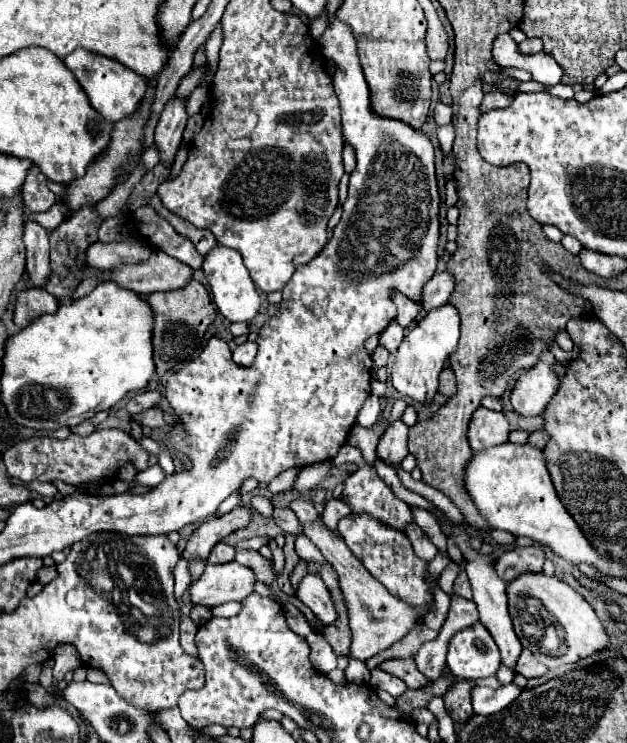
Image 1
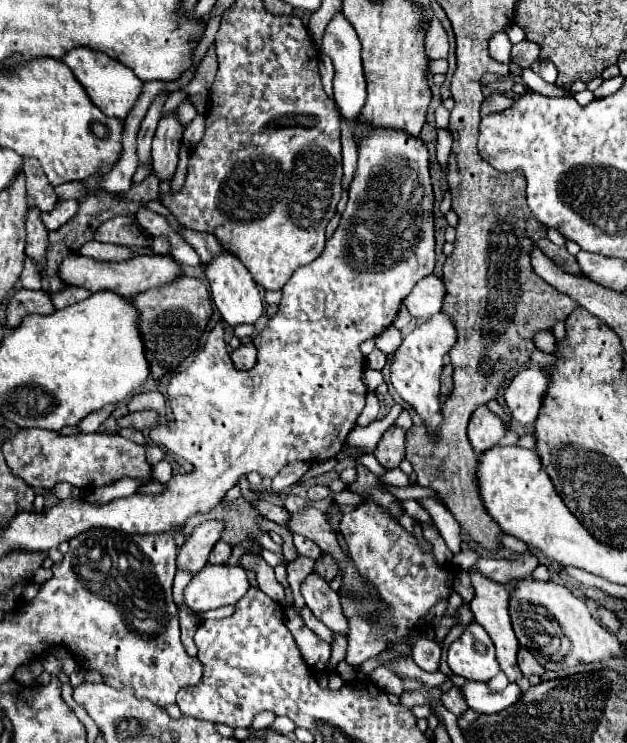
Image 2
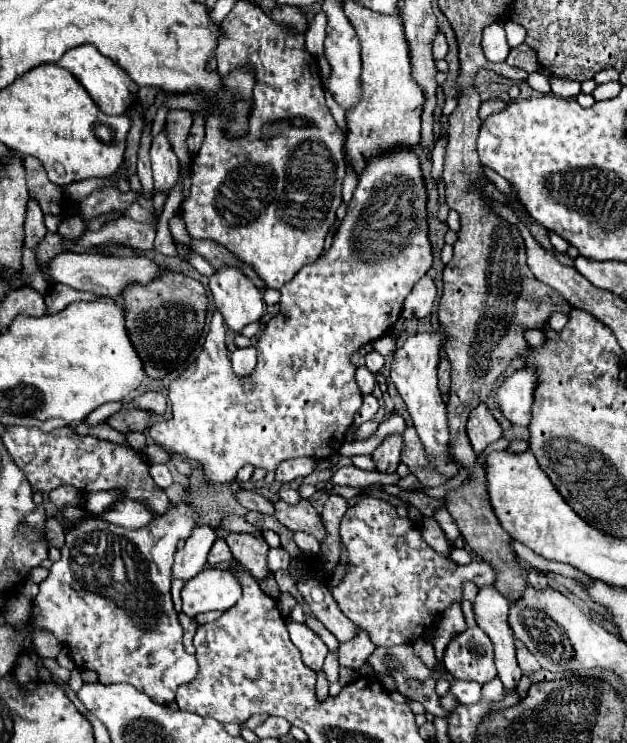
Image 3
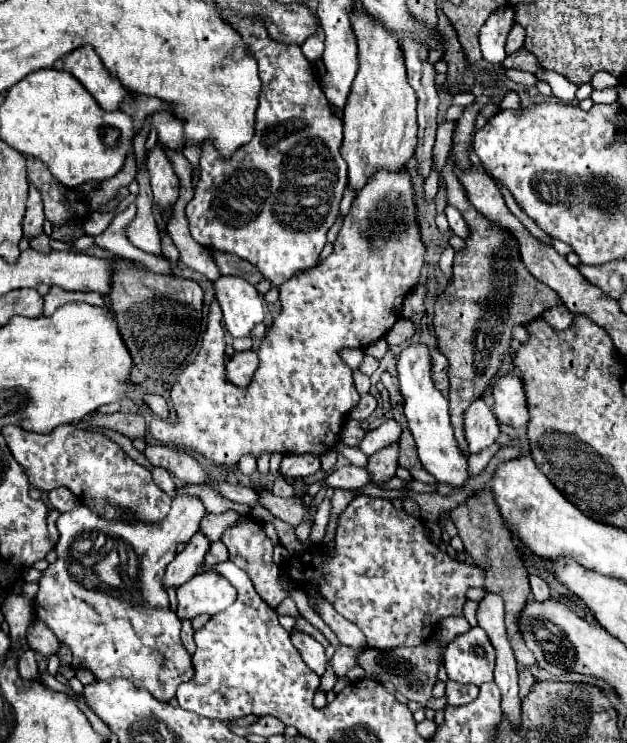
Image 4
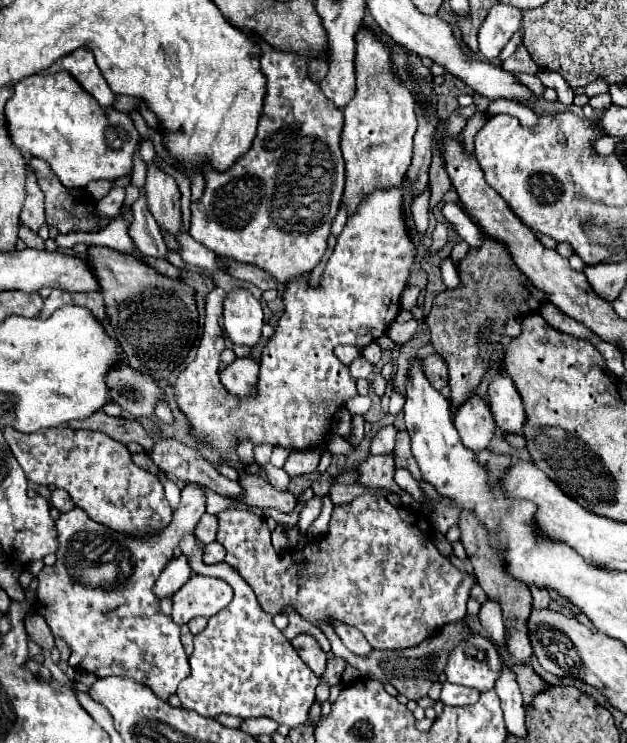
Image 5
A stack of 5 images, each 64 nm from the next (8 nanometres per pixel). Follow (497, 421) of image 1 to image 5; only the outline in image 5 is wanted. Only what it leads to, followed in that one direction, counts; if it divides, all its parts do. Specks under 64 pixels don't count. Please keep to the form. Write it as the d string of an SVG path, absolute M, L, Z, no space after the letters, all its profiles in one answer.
M472 396L468 404L462 404L458 408L454 416L454 426L458 428L462 444L472 452L484 450L496 436L494 416L478 396Z

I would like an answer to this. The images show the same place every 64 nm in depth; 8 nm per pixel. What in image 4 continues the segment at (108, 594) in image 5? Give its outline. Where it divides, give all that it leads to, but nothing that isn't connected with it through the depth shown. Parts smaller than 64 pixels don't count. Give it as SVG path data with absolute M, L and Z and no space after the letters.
M180 496L180 498L172 500L172 508L170 508L168 516L162 522L156 522L156 524L148 524L148 522L134 522L134 524L126 522L124 524L122 520L104 520L100 516L94 516L94 512L88 506L78 506L78 508L62 514L58 518L58 522L56 522L58 532L60 532L60 540L56 544L58 560L54 564L50 564L48 570L42 572L42 578L38 582L40 590L38 590L38 596L36 596L36 618L42 620L56 634L56 638L60 642L64 642L64 644L70 646L72 658L74 658L72 660L72 668L74 670L88 668L88 670L94 672L94 676L98 680L126 678L132 684L136 684L138 688L146 688L148 692L152 692L152 696L156 696L156 700L160 700L160 702L170 702L174 698L174 694L176 694L176 688L182 682L188 682L194 676L194 668L192 668L192 662L190 662L192 658L190 658L190 654L186 652L186 648L182 646L182 640L180 640L180 618L176 616L176 612L170 610L170 602L168 602L168 594L166 594L166 588L162 584L162 578L164 578L166 566L176 556L176 546L188 542L200 530L200 520L204 518L204 514L206 514L206 508L200 502L200 498L196 498L196 496Z

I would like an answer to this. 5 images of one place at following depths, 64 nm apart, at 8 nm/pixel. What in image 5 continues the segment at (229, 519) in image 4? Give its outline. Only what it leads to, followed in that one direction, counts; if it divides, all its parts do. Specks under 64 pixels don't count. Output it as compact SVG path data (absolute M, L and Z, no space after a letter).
M208 514L208 518L202 518L202 520L198 522L194 534L196 534L196 538L202 540L204 544L216 540L216 534L218 534L218 518L212 516L212 514Z

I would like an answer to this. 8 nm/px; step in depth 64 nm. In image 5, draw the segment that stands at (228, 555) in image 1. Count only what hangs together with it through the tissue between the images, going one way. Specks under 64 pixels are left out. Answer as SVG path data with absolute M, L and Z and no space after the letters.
M210 542L204 546L204 562L206 564L216 564L222 562L226 556L226 548L220 542Z

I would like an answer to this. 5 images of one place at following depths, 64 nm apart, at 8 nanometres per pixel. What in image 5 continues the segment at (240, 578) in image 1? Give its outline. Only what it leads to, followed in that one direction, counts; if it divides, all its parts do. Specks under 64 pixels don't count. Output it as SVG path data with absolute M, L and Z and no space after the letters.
M194 574L176 594L172 620L184 624L196 616L214 616L220 608L226 608L232 602L232 588L228 582L212 576Z

